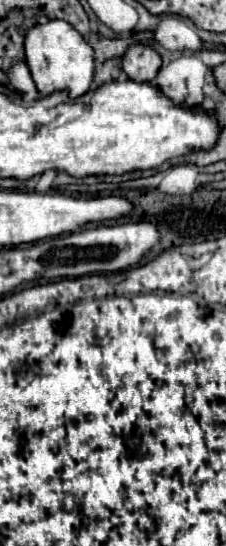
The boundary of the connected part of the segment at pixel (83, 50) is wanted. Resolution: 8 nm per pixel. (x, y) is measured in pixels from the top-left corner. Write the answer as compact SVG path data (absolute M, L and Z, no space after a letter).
M48 20L46 24L36 24L28 30L24 48L26 64L40 94L48 96L52 92L68 90L70 98L78 98L88 92L94 74L94 52L72 24L66 20Z

